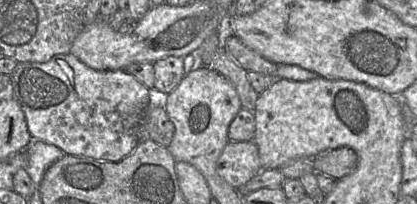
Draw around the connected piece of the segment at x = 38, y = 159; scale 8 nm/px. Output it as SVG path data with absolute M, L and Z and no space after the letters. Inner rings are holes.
M33 140L23 151L26 152L28 157L25 170L33 184L35 184L35 188L39 188L46 170L66 155L55 145L47 144L39 140Z

